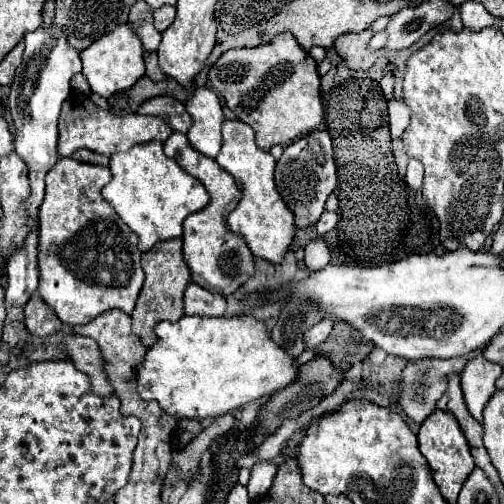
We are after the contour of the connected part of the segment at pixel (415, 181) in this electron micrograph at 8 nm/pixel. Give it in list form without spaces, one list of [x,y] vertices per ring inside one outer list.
[[[411,159],[409,161],[409,167],[407,167],[407,175],[405,175],[405,181],[411,189],[421,189],[421,183],[423,183],[423,165],[421,161],[417,159]]]

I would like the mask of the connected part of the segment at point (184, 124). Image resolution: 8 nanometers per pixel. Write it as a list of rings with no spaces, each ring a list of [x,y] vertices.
[[[159,95],[159,97],[145,101],[137,113],[139,115],[159,115],[167,121],[167,125],[171,125],[173,131],[179,131],[179,133],[187,133],[193,123],[185,105],[169,95]]]

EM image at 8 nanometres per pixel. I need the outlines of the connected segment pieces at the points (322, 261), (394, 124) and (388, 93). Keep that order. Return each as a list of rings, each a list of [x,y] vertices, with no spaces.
[[[311,241],[305,247],[305,265],[311,271],[323,269],[323,265],[327,265],[329,261],[331,261],[331,257],[329,257],[329,249],[327,249],[325,241]]]
[[[401,101],[389,103],[389,129],[395,139],[399,139],[409,125],[409,109]]]
[[[387,73],[380,81],[380,86],[385,95],[385,99],[389,102],[393,98],[393,90],[395,84],[395,77],[392,73]]]

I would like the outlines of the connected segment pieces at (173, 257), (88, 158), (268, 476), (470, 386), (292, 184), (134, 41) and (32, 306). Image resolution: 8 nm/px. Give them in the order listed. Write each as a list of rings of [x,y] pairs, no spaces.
[[[167,239],[159,241],[159,245],[153,245],[153,249],[143,253],[143,271],[145,271],[145,283],[137,299],[135,311],[131,313],[131,319],[133,319],[133,331],[143,339],[143,345],[151,347],[157,339],[153,327],[159,321],[177,321],[179,317],[183,317],[183,293],[191,283],[189,267],[183,261],[183,241]]]
[[[79,149],[79,151],[75,151],[71,157],[83,161],[83,163],[93,163],[93,165],[103,165],[103,167],[109,165],[109,155],[101,155],[101,153],[87,151],[87,149]]]
[[[263,461],[263,463],[255,463],[253,469],[251,469],[251,479],[247,483],[247,491],[249,491],[249,497],[251,501],[257,501],[261,497],[267,495],[267,491],[271,489],[273,485],[273,479],[275,479],[275,473],[277,473],[277,467]]]
[[[483,355],[467,361],[465,369],[461,371],[461,387],[465,395],[465,403],[469,413],[483,421],[483,407],[495,393],[495,381],[501,375],[501,367],[497,363],[487,361]]]
[[[313,131],[283,149],[275,167],[277,191],[289,209],[295,213],[295,225],[307,227],[319,221],[325,211],[325,201],[337,185],[337,167],[333,159],[333,145],[327,131]]]
[[[119,25],[119,29],[91,43],[85,51],[81,51],[81,61],[83,61],[83,75],[87,77],[91,91],[101,97],[111,97],[117,91],[129,89],[137,79],[145,75],[141,39],[135,37],[129,25]]]
[[[33,295],[27,305],[25,305],[25,327],[31,335],[35,337],[45,337],[45,335],[53,335],[55,331],[61,329],[61,321],[55,315],[55,311],[39,297]]]

